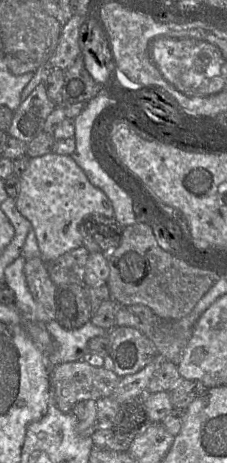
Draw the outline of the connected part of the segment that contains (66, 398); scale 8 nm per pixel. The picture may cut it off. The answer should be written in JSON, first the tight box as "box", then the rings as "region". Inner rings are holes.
{"box":[49,360,119,413],"region":[[[82,360],[62,363],[49,370],[52,396],[63,413],[70,413],[77,402],[109,397],[119,379],[114,371]]]}

